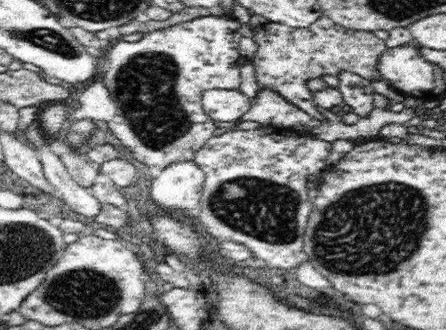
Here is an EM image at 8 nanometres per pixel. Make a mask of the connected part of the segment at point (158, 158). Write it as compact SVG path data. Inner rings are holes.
M204 16L170 28L162 28L150 34L144 34L138 42L118 40L106 46L102 56L102 82L110 90L110 96L116 104L116 116L108 122L110 130L122 146L126 146L136 160L146 166L166 168L174 162L188 162L196 158L196 152L212 138L216 126L202 108L202 98L208 90L238 90L240 86L240 66L246 62L238 54L242 36L238 34L242 24L232 16Z

